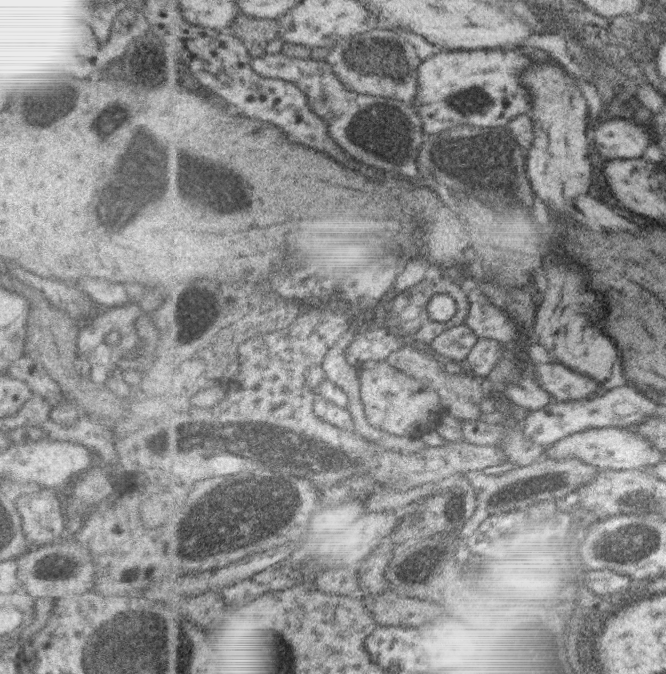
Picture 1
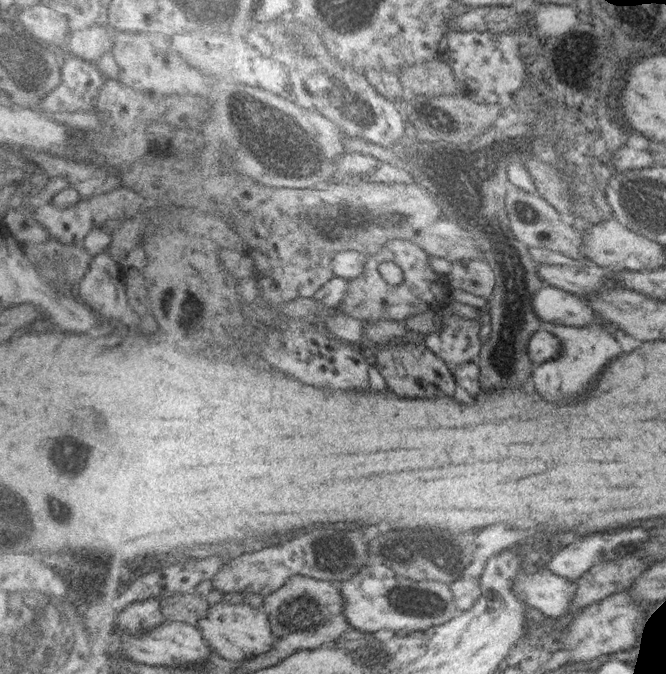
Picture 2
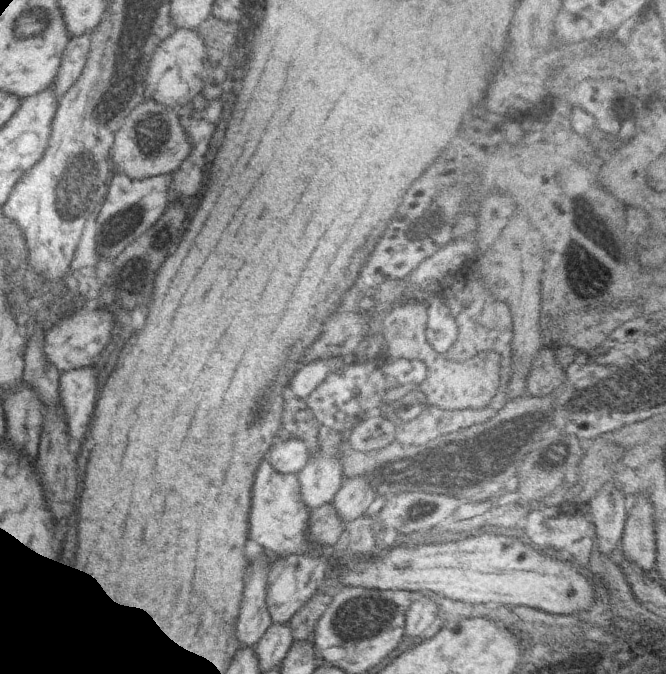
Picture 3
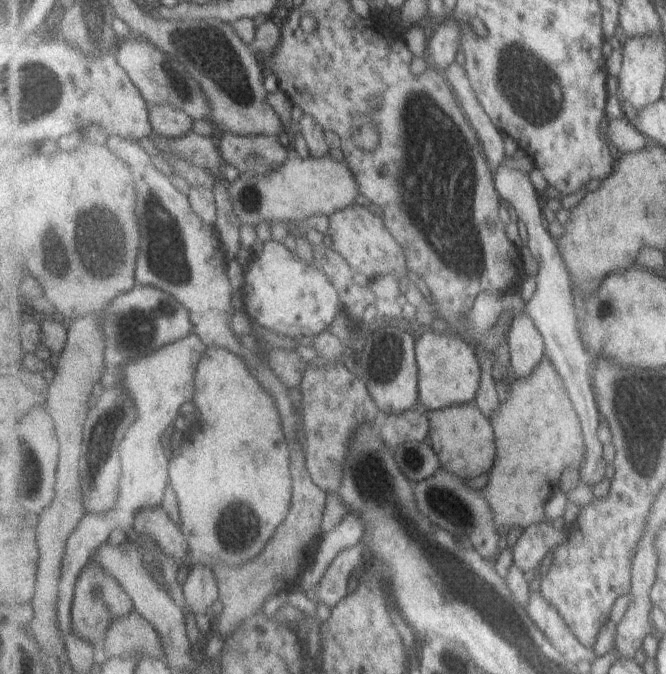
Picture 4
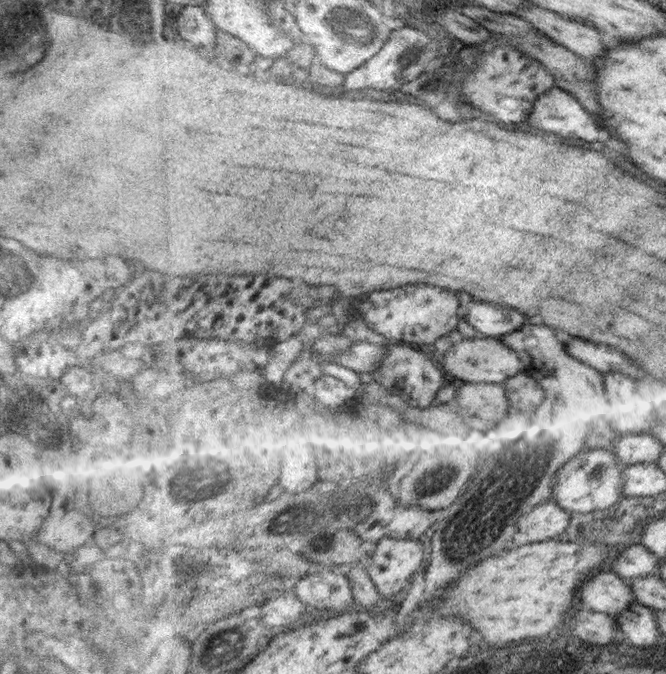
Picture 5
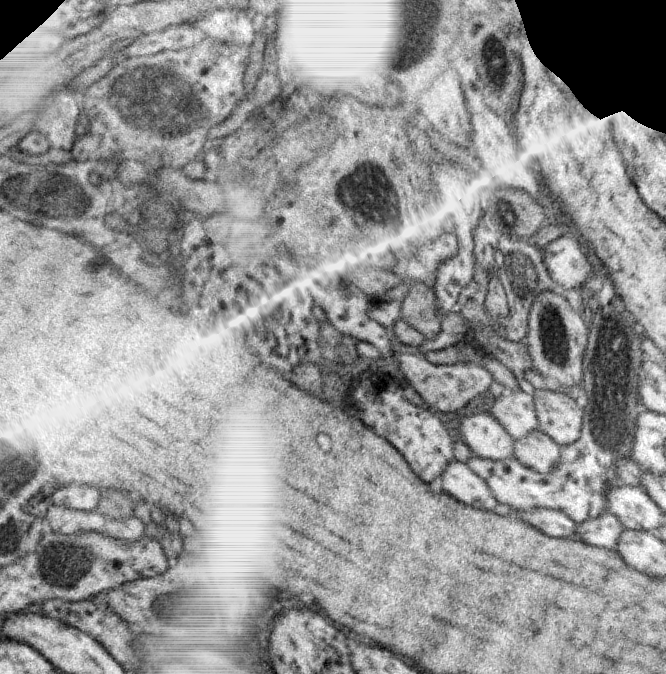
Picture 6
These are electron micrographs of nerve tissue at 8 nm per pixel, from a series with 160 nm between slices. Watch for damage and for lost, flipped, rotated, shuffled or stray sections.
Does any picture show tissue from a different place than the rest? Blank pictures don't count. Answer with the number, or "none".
4

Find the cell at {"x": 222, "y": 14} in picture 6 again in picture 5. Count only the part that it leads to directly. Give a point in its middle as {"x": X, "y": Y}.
{"x": 17, "y": 524}

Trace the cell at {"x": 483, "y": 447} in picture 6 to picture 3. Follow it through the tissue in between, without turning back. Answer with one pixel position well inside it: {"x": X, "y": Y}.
{"x": 320, "y": 479}

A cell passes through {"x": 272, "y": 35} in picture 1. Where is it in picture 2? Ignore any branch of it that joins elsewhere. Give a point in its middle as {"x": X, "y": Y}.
{"x": 189, "y": 609}

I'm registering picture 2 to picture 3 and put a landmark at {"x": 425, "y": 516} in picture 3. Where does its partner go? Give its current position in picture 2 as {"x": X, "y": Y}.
{"x": 522, "y": 197}

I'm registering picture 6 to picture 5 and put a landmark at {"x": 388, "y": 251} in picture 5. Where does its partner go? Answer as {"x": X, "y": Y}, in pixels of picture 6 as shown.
{"x": 359, "y": 472}

